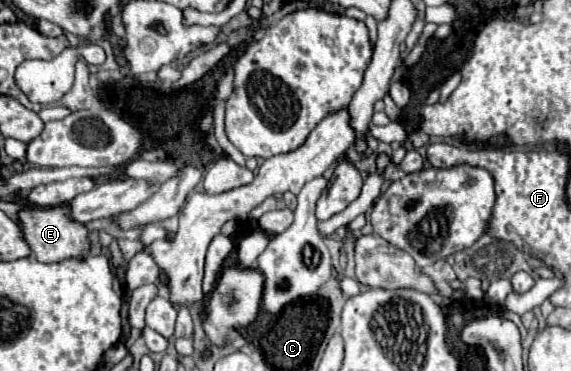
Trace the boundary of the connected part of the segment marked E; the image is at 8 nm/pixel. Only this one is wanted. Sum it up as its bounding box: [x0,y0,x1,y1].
[18,204,90,264]

